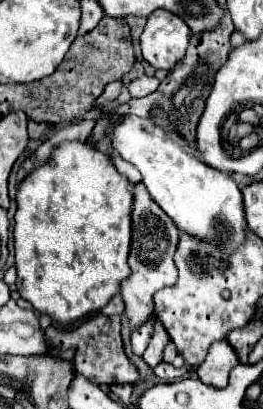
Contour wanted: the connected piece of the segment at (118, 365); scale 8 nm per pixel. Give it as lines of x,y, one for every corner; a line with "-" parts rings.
101,313
93,315
91,319
87,319
85,323
81,323
75,329
57,329
57,327
49,327
45,331
47,341
53,347
59,349
75,349
75,369
85,375
89,381
93,381
95,385
113,385
113,383
135,383
137,381
137,369
129,363
125,351
123,351
123,343
121,343
121,319
119,317
105,317

